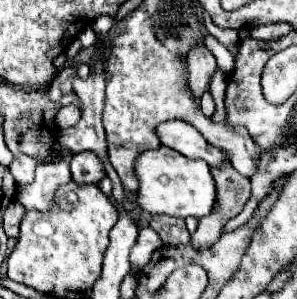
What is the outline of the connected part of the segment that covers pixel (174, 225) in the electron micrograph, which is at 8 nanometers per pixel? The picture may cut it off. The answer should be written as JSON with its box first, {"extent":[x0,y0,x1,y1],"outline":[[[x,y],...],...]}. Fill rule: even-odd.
{"extent":[151,216,191,246],"outline":[[[153,216],[151,228],[161,236],[165,246],[179,246],[191,240],[191,234],[187,232],[185,220],[183,218],[173,218],[173,216]]]}

